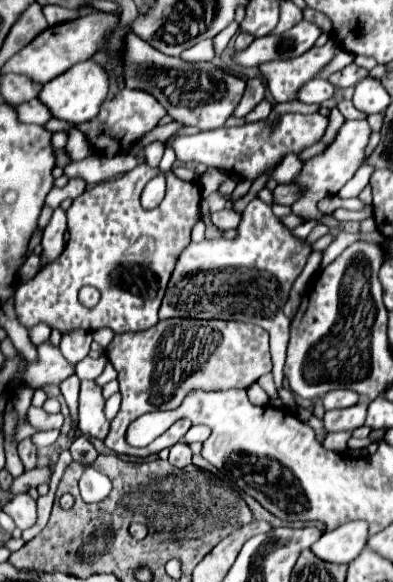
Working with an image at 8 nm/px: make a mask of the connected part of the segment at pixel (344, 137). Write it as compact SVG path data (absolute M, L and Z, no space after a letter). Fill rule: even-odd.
M346 120L346 122L340 126L340 130L338 130L334 142L332 142L322 154L318 154L318 156L314 156L314 158L302 162L300 174L292 180L292 182L298 184L300 190L302 190L302 196L292 204L292 212L294 212L296 216L304 216L304 218L308 218L308 220L322 218L322 212L318 212L318 208L316 208L318 200L326 198L328 194L338 194L340 188L356 174L356 170L358 170L358 168L362 166L362 162L366 160L364 150L366 150L366 146L368 146L370 132L372 132L372 130L370 130L370 126L368 126L366 120Z

